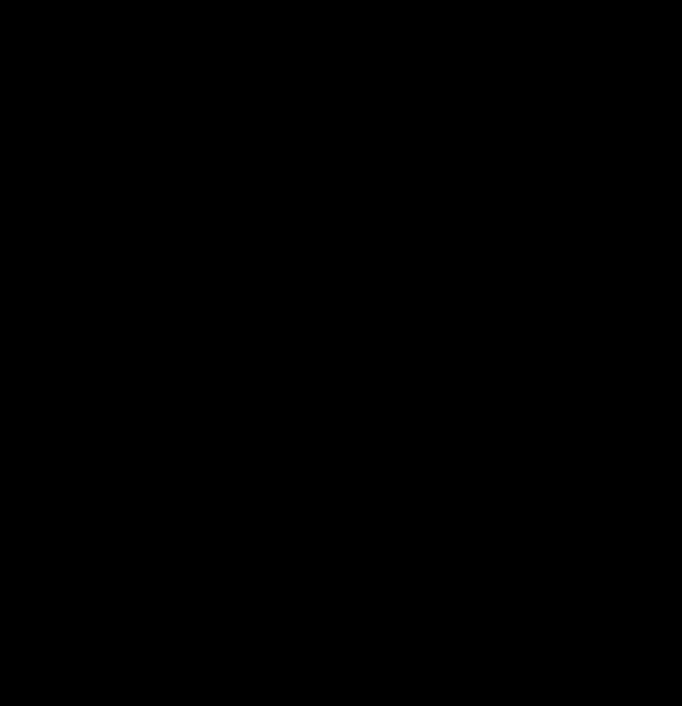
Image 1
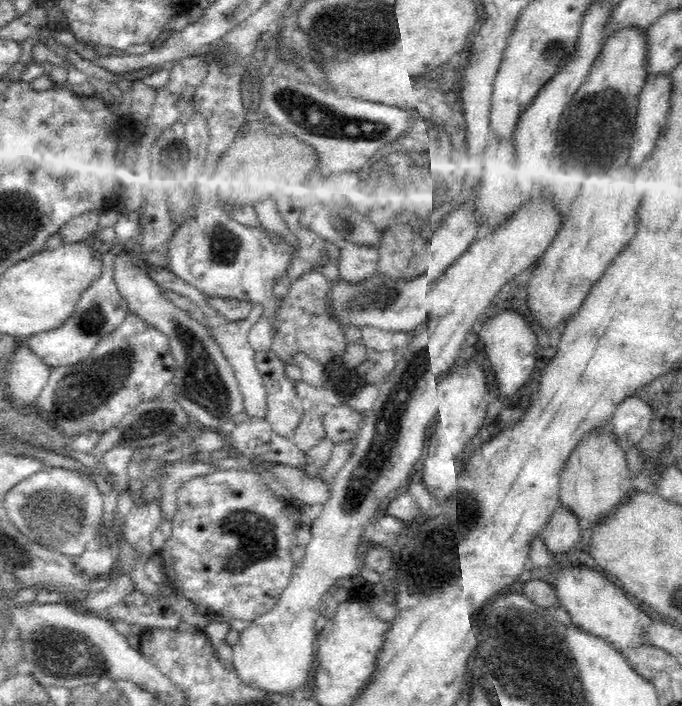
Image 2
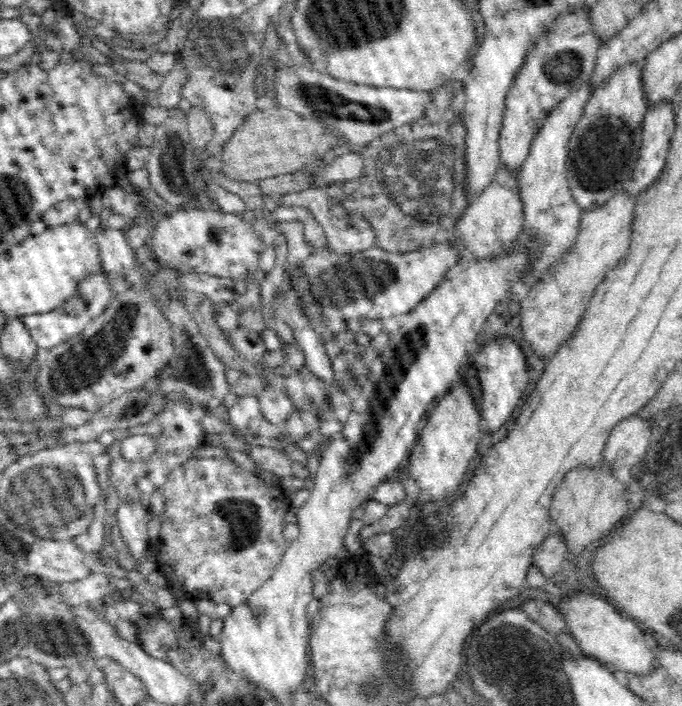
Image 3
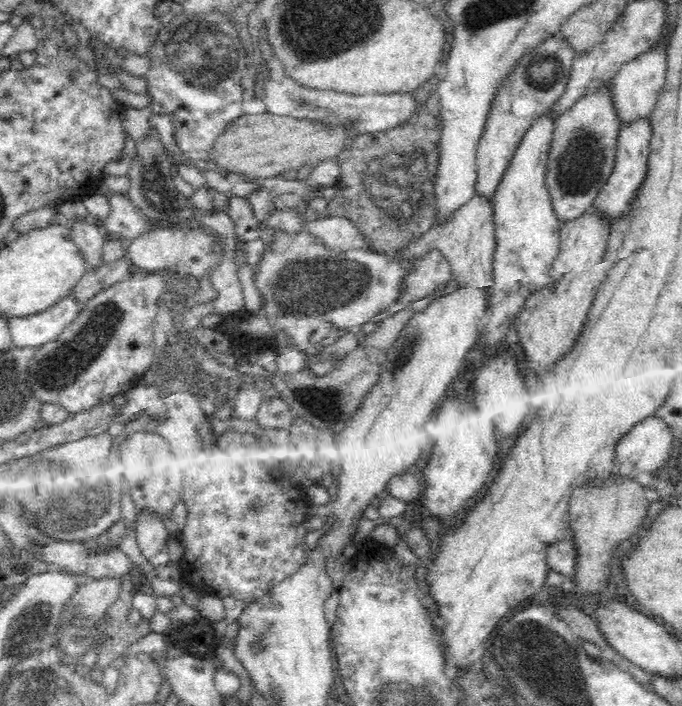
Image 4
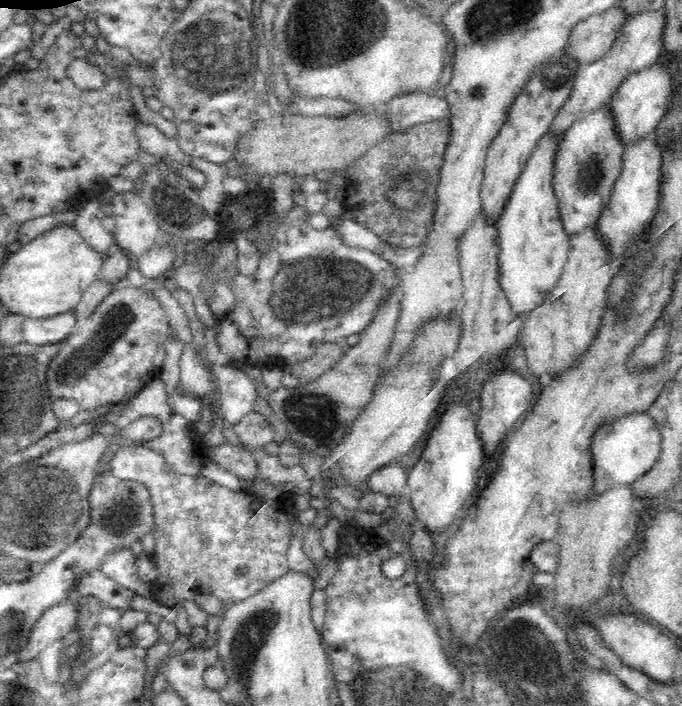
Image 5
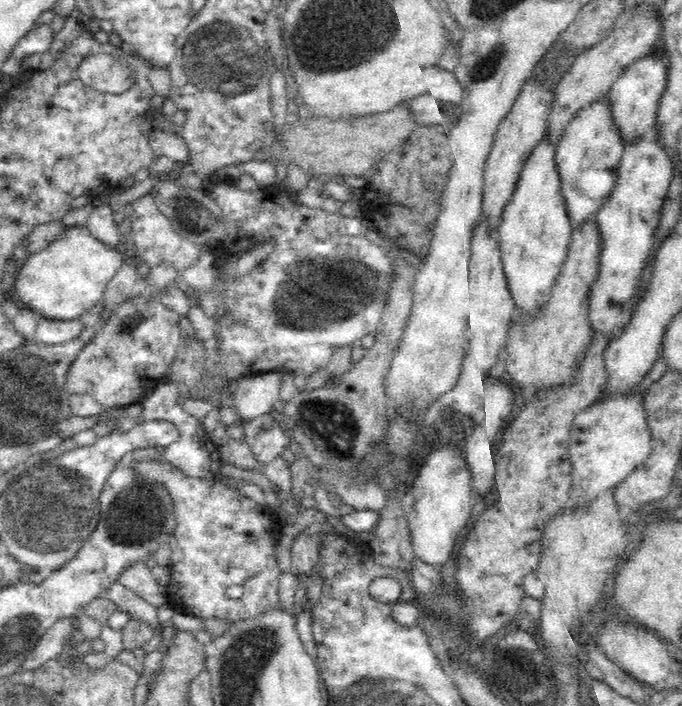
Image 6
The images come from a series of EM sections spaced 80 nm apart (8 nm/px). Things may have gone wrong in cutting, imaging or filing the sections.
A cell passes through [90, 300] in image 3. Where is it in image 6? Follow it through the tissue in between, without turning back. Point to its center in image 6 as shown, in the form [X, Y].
[52, 331]

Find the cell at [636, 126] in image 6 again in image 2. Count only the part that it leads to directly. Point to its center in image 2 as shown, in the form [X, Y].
[666, 39]

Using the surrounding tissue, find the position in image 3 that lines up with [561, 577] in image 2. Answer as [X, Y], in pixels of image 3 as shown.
[557, 592]

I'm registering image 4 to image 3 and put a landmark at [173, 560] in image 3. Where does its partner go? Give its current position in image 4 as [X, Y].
[194, 555]

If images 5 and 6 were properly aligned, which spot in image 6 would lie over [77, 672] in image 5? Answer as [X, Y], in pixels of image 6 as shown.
[92, 675]

